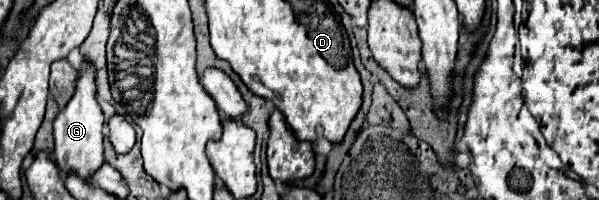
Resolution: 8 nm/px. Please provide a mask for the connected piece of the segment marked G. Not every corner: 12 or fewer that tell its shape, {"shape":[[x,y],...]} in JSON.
{"shape":[[96,67],[54,121],[56,165],[88,179],[104,163]]}

